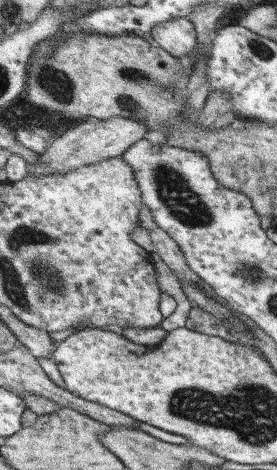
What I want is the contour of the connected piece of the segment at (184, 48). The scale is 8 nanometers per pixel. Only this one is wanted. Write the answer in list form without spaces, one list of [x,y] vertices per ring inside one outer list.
[[[174,16],[170,20],[158,22],[152,30],[150,36],[170,52],[174,58],[184,58],[190,56],[196,48],[196,38],[194,38],[194,24],[182,16]]]

